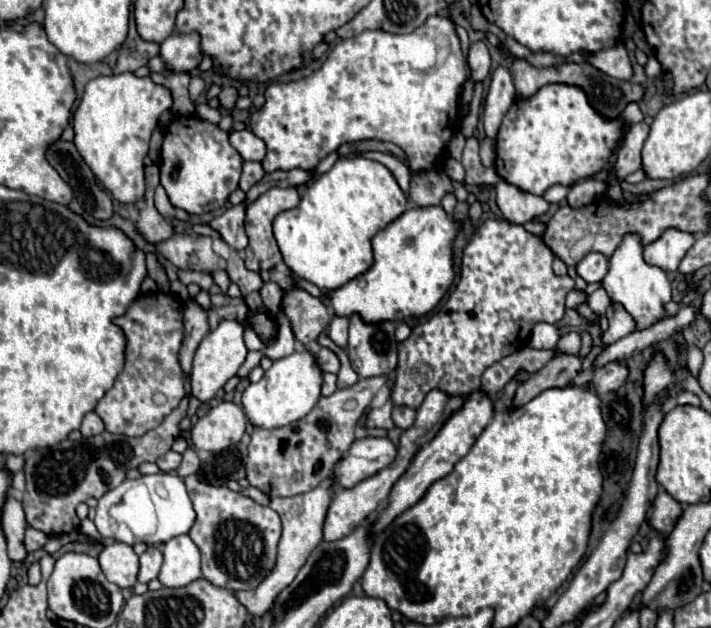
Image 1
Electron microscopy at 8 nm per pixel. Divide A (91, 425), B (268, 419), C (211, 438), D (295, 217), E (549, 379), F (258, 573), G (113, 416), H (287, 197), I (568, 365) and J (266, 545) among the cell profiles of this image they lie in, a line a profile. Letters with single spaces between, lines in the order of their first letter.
A
B
C
D
E I
F J
G
H

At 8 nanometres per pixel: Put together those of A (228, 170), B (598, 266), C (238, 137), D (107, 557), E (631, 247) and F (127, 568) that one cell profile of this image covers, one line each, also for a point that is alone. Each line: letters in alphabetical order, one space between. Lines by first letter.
A
B
C
D F
E

